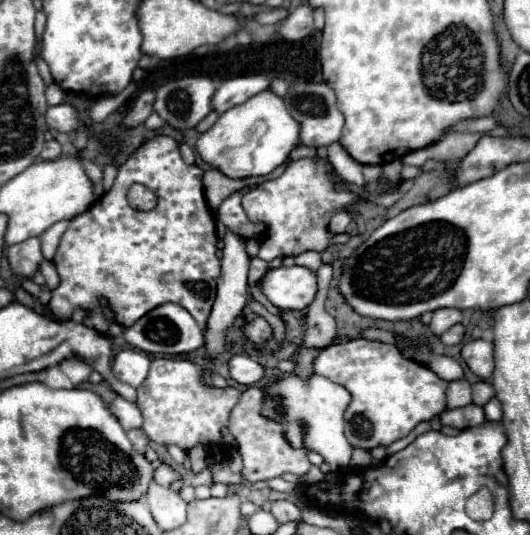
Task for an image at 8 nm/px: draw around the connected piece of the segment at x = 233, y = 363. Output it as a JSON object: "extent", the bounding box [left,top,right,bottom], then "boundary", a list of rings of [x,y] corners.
{"extent":[228,355,264,387],"boundary":[[[232,355],[228,361],[228,371],[230,379],[246,387],[256,385],[264,377],[264,367],[246,355]]]}

